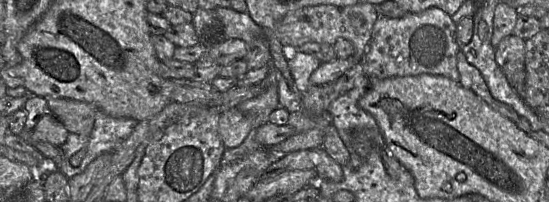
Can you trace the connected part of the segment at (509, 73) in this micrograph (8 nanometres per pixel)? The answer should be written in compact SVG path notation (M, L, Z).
M514 33L503 38L495 48L495 59L509 85L523 96L526 83L525 40Z

